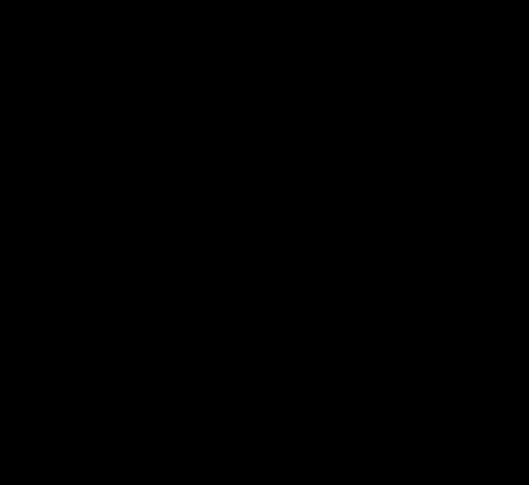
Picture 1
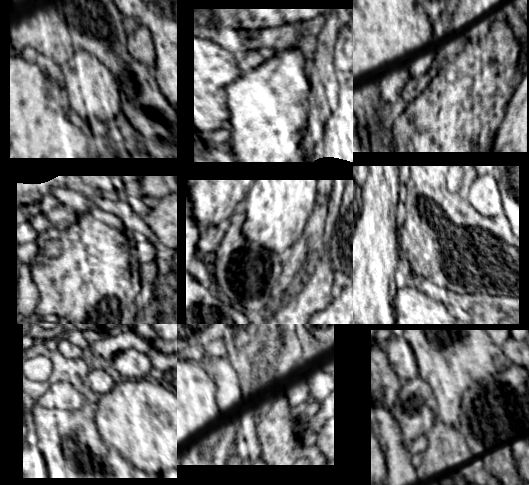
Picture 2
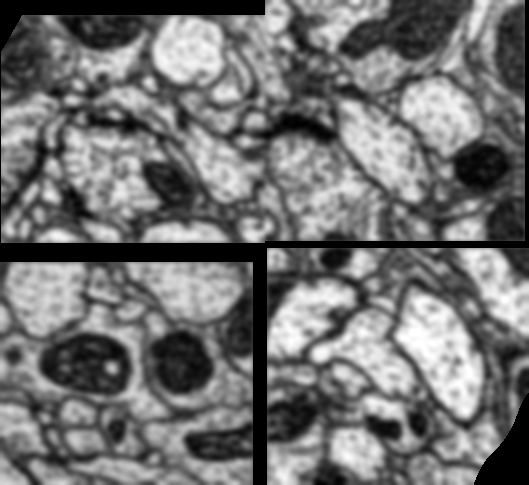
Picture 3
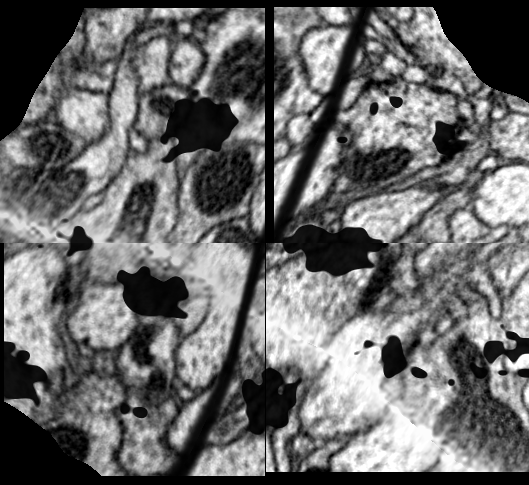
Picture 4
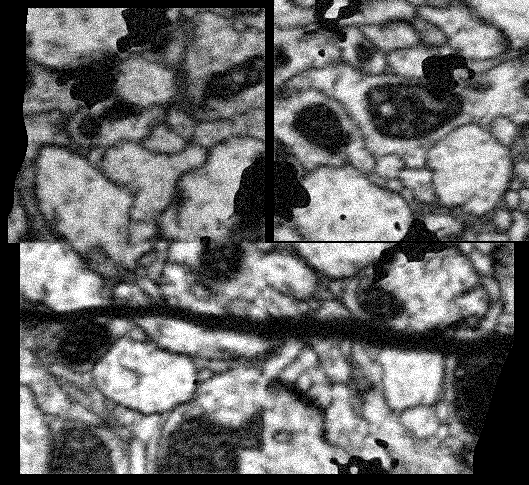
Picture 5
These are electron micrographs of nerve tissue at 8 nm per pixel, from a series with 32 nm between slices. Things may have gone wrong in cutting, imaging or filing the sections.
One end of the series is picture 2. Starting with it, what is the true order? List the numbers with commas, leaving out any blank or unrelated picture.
2, 4, 3, 5

